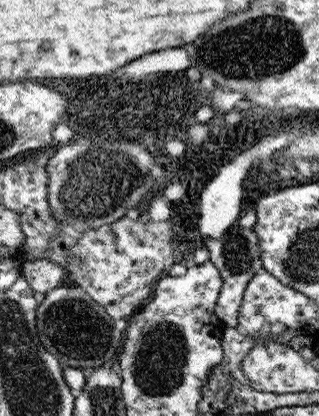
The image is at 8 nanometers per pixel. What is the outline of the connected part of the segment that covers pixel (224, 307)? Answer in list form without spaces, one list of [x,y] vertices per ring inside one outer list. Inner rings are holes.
[[[235,221],[230,228],[233,228],[233,238],[227,229],[223,236],[205,240],[205,247],[210,252],[209,261],[218,269],[224,279],[223,290],[220,292],[219,302],[216,304],[215,313],[226,327],[239,326],[239,310],[243,306],[244,292],[252,278],[263,270],[263,256],[260,255],[260,240],[251,228],[241,228]]]

